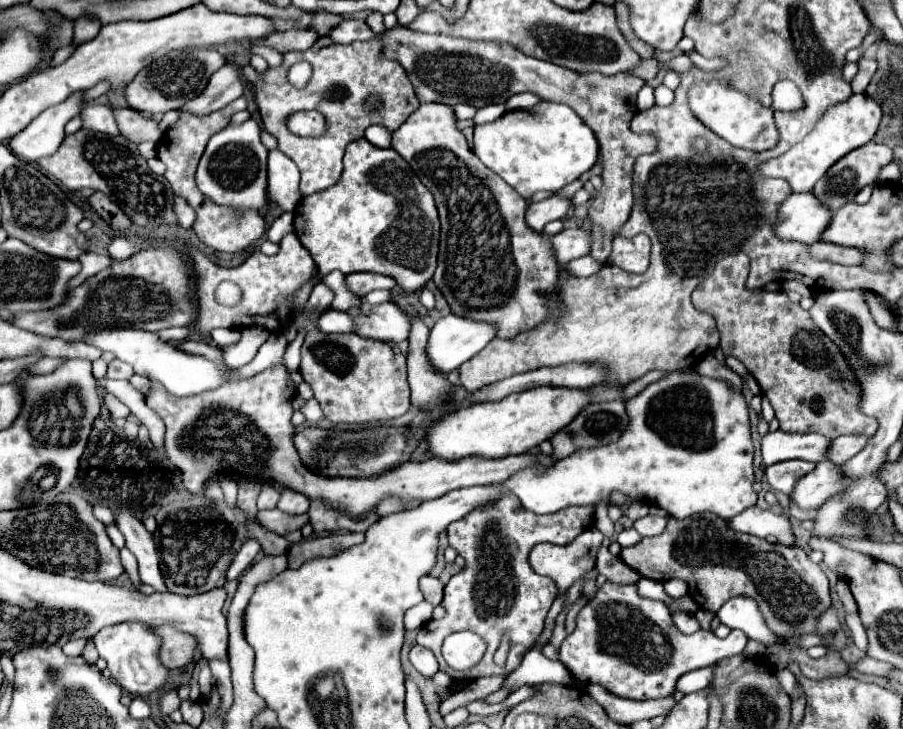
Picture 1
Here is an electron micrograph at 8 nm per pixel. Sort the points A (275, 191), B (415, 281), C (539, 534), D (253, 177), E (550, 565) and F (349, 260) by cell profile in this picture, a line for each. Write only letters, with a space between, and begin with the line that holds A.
A
B F
C
D
E

